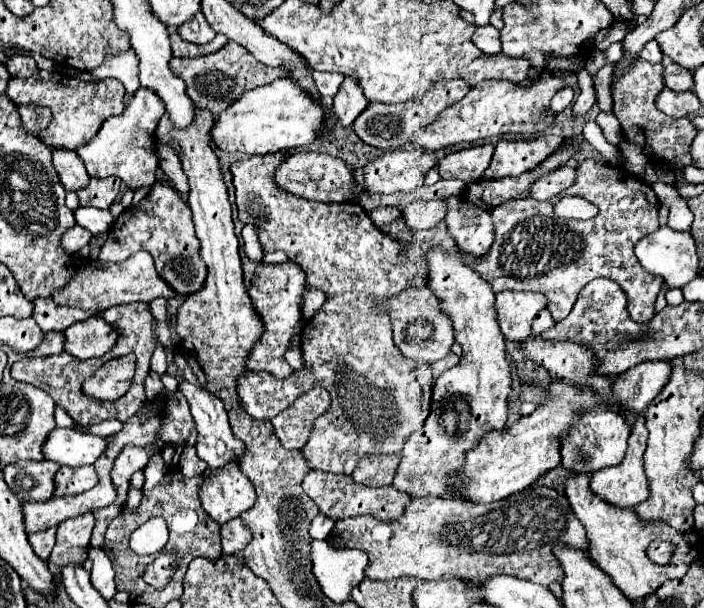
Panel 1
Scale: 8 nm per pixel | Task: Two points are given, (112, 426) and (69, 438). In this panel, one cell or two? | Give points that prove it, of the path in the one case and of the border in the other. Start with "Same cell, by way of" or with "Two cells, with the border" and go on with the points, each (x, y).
Two cells, with the border (75, 428), (77, 431), (80, 432), (92, 433), (108, 437)

